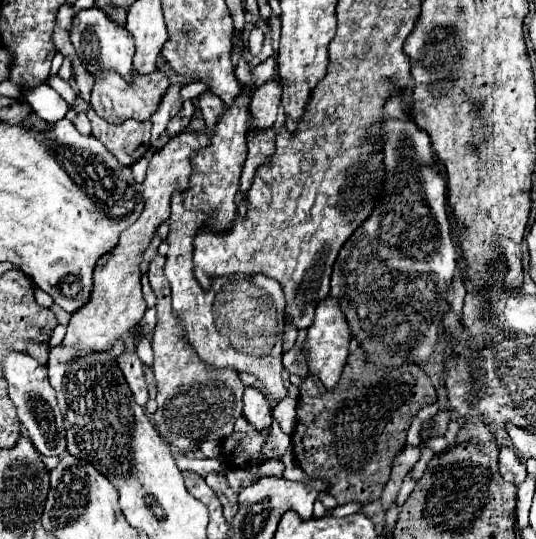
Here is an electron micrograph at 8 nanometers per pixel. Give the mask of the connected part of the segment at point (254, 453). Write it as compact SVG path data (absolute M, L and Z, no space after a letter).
M238 418L234 426L234 434L222 442L226 464L256 468L262 462L260 448L266 442L266 436L268 436L268 430L258 432L254 426L246 422L246 418Z

